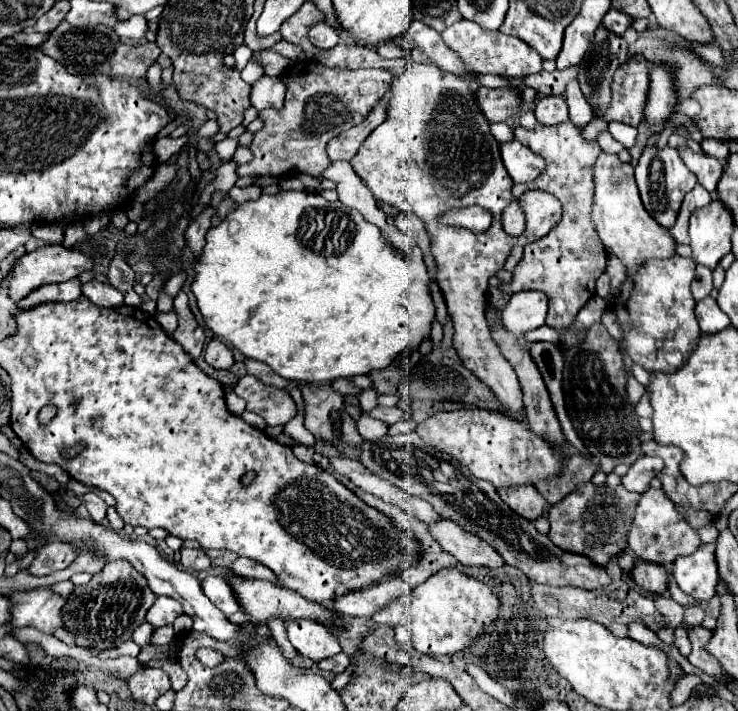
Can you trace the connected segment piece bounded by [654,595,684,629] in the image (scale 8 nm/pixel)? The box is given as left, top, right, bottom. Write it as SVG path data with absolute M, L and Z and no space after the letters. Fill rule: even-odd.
M658 595L654 597L654 603L658 607L658 611L668 619L668 623L676 629L676 627L682 627L684 625L684 609L670 597L666 595Z

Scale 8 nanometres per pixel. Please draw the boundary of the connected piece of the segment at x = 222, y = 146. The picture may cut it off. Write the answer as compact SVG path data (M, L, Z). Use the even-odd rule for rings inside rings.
M227 137L224 140L215 143L214 148L221 160L227 162L232 159L238 146L238 138Z

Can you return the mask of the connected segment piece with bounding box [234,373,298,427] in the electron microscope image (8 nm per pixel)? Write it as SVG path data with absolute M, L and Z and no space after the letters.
M248 373L240 377L234 393L246 401L248 411L262 415L264 421L272 427L286 425L298 413L298 407L286 389L274 389L272 385L264 385Z

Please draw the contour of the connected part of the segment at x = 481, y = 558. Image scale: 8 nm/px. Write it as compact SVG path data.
M438 521L428 525L436 541L442 545L444 551L454 555L458 563L468 567L488 567L488 569L500 569L504 567L502 555L482 541L480 537L468 533L454 521Z

